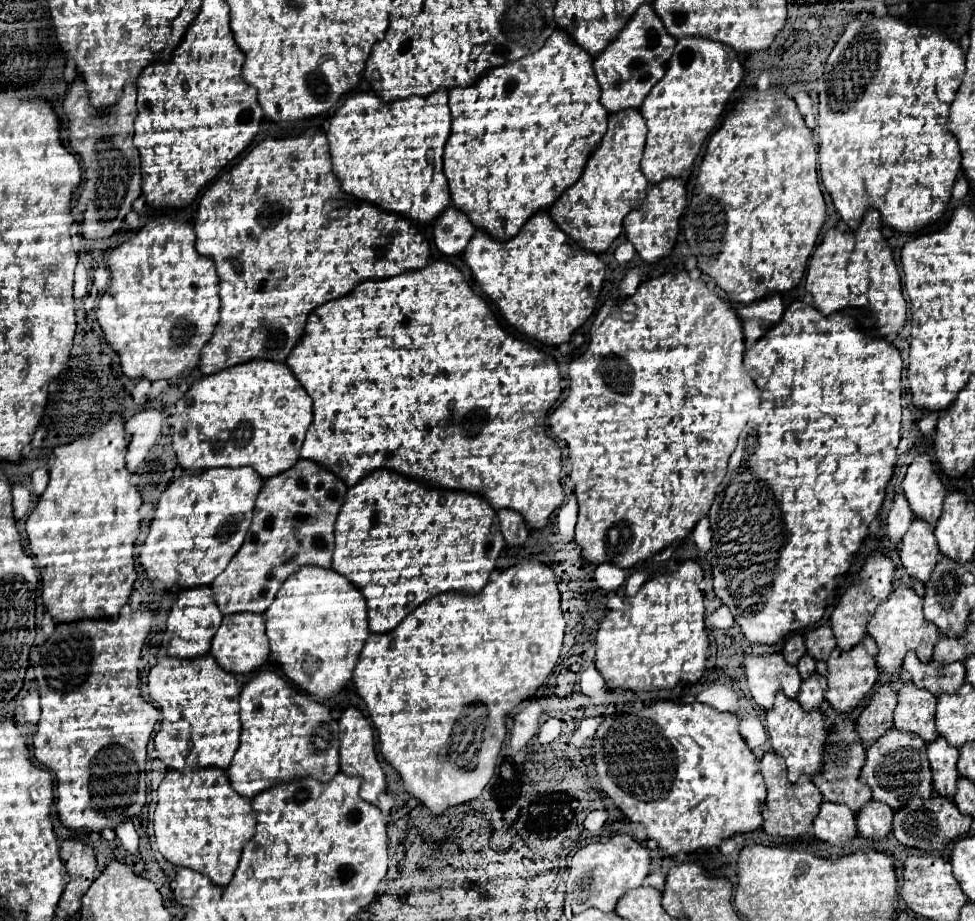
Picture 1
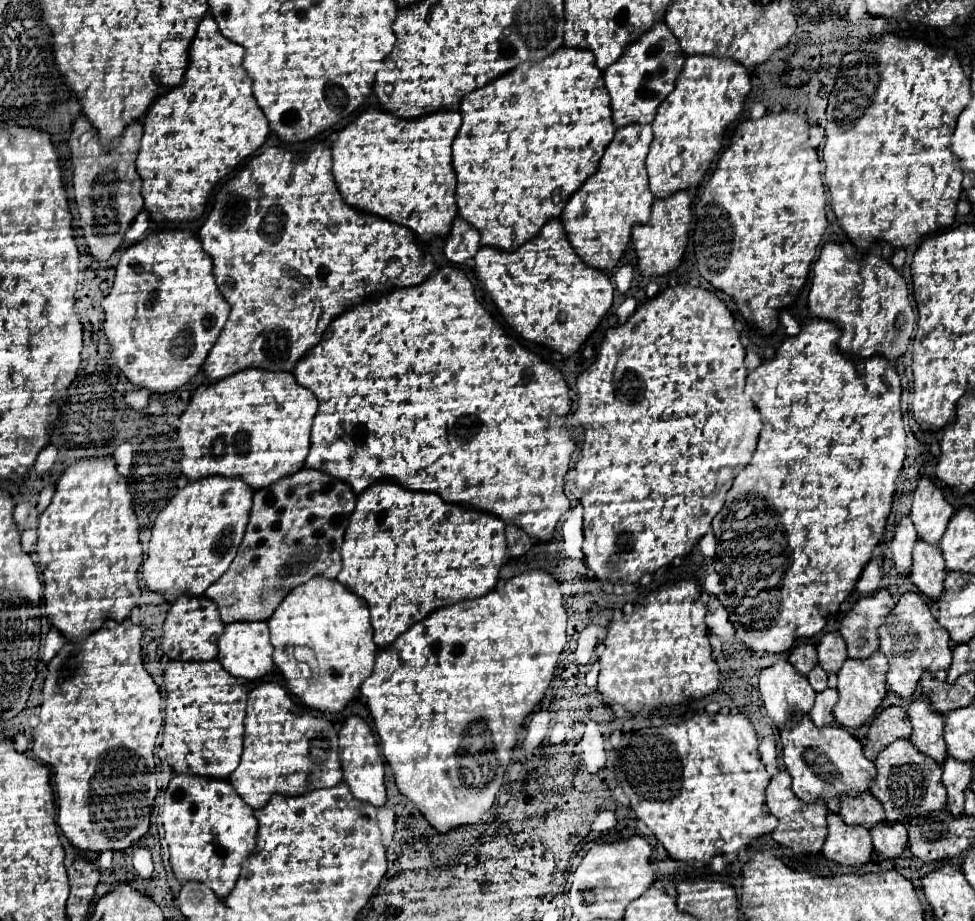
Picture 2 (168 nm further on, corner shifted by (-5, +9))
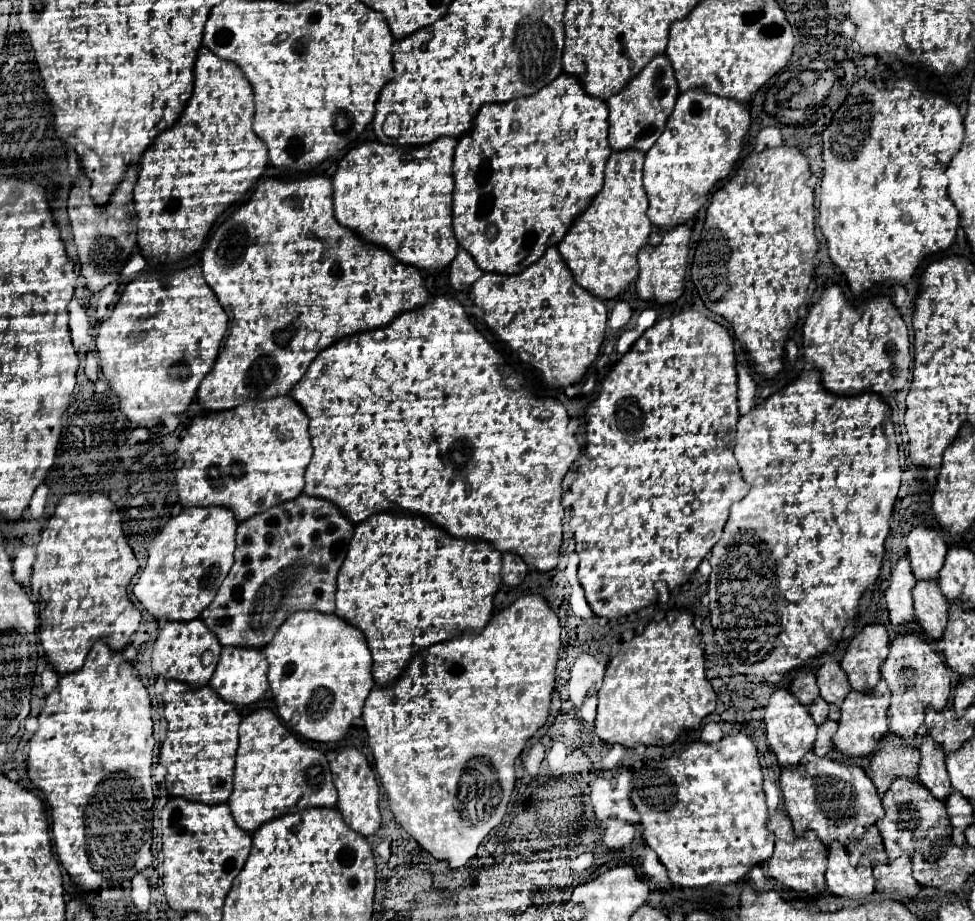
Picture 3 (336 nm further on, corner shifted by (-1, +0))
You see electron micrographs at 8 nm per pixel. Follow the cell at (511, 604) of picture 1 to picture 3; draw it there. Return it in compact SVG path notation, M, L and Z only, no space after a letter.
M524 595L506 611L494 615L480 635L462 635L428 647L412 659L396 683L390 687L376 685L366 699L362 719L368 733L368 745L396 823L424 851L438 861L448 861L452 869L464 867L478 853L484 837L498 825L486 823L474 827L468 819L462 819L456 809L460 777L470 759L488 757L498 773L502 791L506 795L512 793L516 781L514 763L528 739L548 721L556 677L554 671L562 645L560 631L560 621L548 603L540 595Z

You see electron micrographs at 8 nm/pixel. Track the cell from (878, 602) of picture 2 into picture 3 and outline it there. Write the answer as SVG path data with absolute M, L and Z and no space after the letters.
M868 625L850 641L840 665L854 691L870 691L876 687L880 681L880 665L888 655L888 645L890 639L884 625Z

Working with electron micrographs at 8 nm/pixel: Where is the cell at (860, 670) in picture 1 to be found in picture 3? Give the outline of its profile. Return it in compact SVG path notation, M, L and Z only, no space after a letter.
M878 681L878 687L872 693L850 691L850 695L846 697L840 709L842 719L834 735L834 747L846 757L874 755L874 751L878 749L878 743L888 733L888 707L890 707L890 691L884 681Z

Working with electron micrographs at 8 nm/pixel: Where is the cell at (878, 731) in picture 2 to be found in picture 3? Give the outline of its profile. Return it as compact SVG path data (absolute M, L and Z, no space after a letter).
M884 745L870 761L870 777L878 789L878 797L882 799L884 793L890 789L894 779L912 779L918 781L918 765L920 753L914 747L894 747Z

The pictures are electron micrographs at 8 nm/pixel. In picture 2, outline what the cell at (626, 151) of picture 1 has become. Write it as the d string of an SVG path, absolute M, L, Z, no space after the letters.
M632 122L616 128L614 140L606 146L596 172L568 198L560 216L564 230L576 254L598 270L612 270L620 260L630 240L630 230L638 222L648 222L654 194L648 186L648 172L644 166L648 146L652 142L652 126Z

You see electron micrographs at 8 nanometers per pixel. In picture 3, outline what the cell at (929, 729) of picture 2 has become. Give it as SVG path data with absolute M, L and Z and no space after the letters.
M924 735L924 743L920 745L920 783L940 801L946 801L952 793L950 787L950 779L948 779L948 771L944 765L946 755L942 755L942 751L934 751L934 743L930 743L928 735Z

